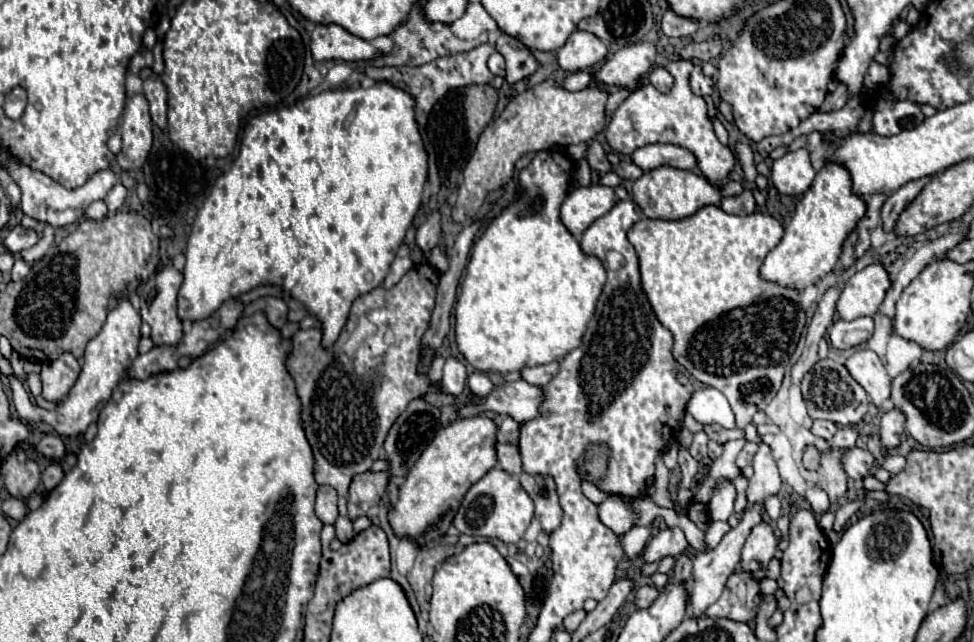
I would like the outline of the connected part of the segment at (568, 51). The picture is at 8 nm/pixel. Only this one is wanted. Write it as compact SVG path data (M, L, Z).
M574 30L566 40L566 44L556 52L560 68L568 72L592 68L594 64L602 62L606 54L608 48L604 46L604 42L592 32L582 32L582 30Z

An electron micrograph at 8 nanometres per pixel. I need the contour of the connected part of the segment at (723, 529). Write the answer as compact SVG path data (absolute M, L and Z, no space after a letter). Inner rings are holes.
M712 522L710 528L706 530L706 538L704 538L704 544L706 544L706 550L714 550L720 542L720 538L730 530L730 524L728 522Z

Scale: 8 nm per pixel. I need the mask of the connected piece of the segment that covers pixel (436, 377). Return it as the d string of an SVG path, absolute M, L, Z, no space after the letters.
M436 356L432 362L431 368L429 370L428 376L431 382L439 382L443 374L443 366L445 364L445 358L441 356Z

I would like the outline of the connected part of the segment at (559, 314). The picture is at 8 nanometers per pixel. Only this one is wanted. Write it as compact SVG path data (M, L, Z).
M556 150L550 152L538 152L534 156L534 160L530 162L530 166L526 166L520 172L520 184L522 184L522 196L516 204L512 204L510 208L506 208L498 218L494 218L486 230L482 232L482 236L474 242L472 246L472 256L470 262L466 266L466 278L460 286L460 296L456 302L456 344L460 354L480 372L496 372L496 374L506 374L506 372L516 372L522 370L526 366L540 366L540 364L548 364L554 360L564 358L570 350L578 348L582 342L582 336L586 332L586 324L590 322L590 318L594 316L594 308L598 302L598 296L602 292L602 286L606 282L606 270L602 266L602 262L594 256L586 256L580 248L580 244L574 240L574 236L566 230L566 226L560 222L560 206L568 194L568 186L570 186L570 178L572 178L572 170L574 170L574 162Z

